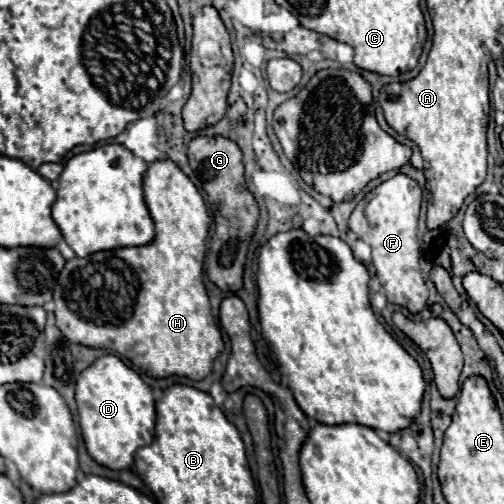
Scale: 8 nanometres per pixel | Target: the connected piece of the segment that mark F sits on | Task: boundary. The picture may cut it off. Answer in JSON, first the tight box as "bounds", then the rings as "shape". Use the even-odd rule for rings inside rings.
{"bounds":[348,173,428,313],"shape":[[[398,173],[372,189],[364,199],[352,211],[348,227],[372,247],[372,263],[376,267],[376,277],[382,283],[382,293],[386,295],[388,303],[400,305],[410,313],[420,313],[428,301],[428,289],[420,273],[421,252],[416,237],[422,189],[414,179]]]}

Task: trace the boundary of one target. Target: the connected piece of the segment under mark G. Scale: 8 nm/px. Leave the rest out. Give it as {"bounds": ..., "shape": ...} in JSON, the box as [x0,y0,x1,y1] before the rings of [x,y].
{"bounds":[188,137,258,293],"shape":[[[194,137],[188,145],[188,159],[190,159],[190,167],[200,177],[200,183],[204,183],[208,201],[216,205],[216,213],[214,213],[216,231],[210,241],[210,251],[206,257],[208,261],[206,275],[222,291],[232,291],[232,293],[240,291],[248,243],[252,239],[258,221],[258,205],[244,185],[242,151],[234,141],[226,137]]]}

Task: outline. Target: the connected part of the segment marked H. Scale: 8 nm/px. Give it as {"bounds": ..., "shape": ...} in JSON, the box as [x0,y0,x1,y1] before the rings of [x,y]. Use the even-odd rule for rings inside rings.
{"bounds":[54,159,224,381],"shape":[[[172,159],[148,163],[142,189],[148,211],[156,225],[154,241],[142,247],[98,251],[84,259],[74,257],[66,261],[66,267],[62,269],[54,289],[56,325],[68,341],[88,347],[104,347],[112,353],[118,353],[150,377],[176,375],[200,381],[212,371],[212,361],[224,349],[222,335],[212,319],[208,295],[202,283],[210,215],[194,183]]]}

